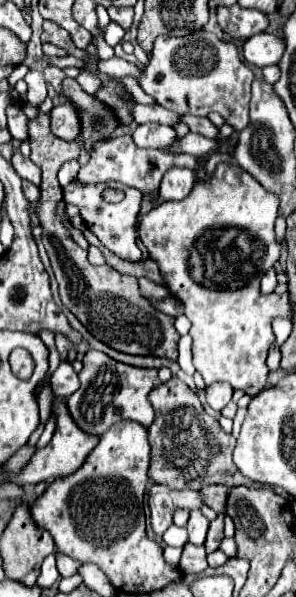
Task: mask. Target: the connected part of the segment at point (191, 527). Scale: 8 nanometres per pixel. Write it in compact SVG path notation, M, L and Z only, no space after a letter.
M199 508L191 510L191 518L187 522L187 532L189 532L189 542L201 546L205 542L205 534L209 528L209 520L201 514Z

